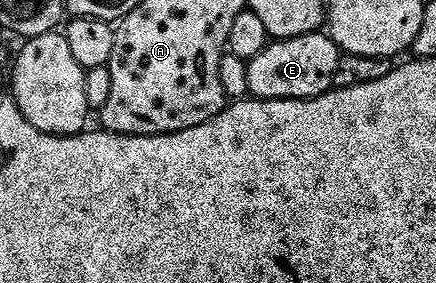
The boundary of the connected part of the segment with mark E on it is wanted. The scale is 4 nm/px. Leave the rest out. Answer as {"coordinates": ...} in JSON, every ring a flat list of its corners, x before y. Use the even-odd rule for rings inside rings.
{"coordinates":[[318,31,302,37,292,37,286,41,274,40,253,61,248,62,247,83,250,94,262,101,307,101,311,97,322,97,333,89,335,67,339,67,342,57,341,48,333,42,332,37]]}

